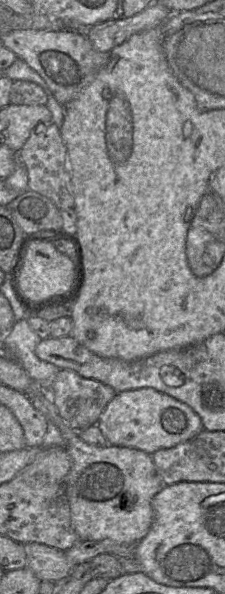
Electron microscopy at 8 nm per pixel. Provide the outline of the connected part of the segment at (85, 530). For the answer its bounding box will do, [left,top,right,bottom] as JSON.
[24,380,164,545]

